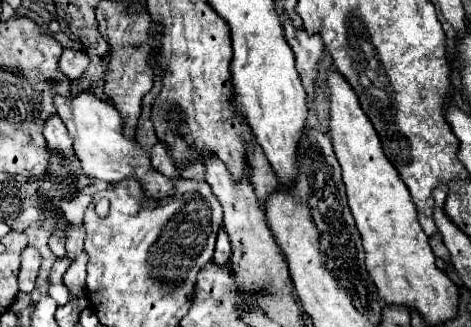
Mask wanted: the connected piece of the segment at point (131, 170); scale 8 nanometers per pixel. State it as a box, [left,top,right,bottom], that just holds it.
[54,93,176,199]

